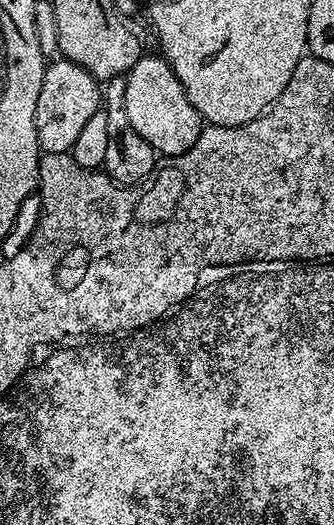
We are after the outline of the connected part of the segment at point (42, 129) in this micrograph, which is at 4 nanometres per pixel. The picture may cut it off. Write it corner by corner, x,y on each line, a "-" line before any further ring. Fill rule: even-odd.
57,58
46,67
43,86
39,86
39,102
35,102
35,130
37,145
42,153
72,153
75,138
83,130
91,114
102,111
102,85
83,66
64,58
-
54,63
54,64
53,64

